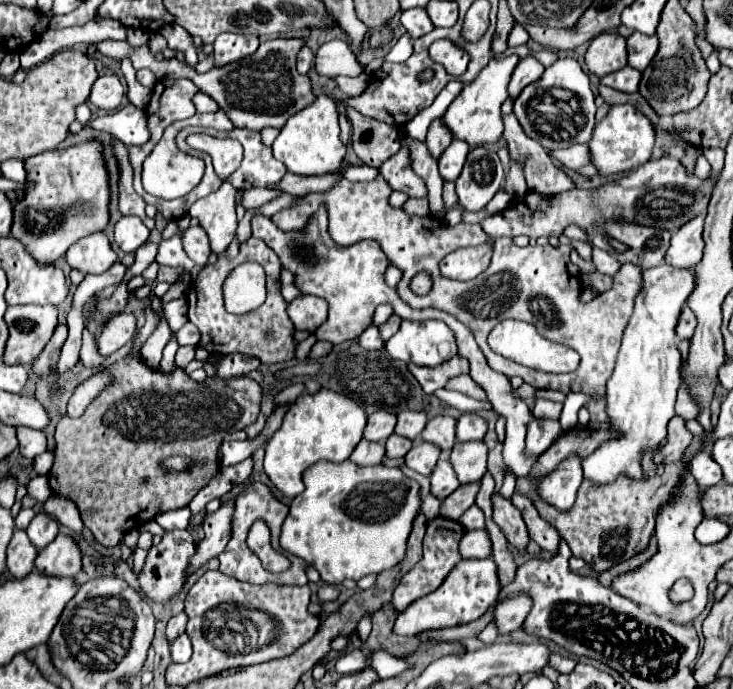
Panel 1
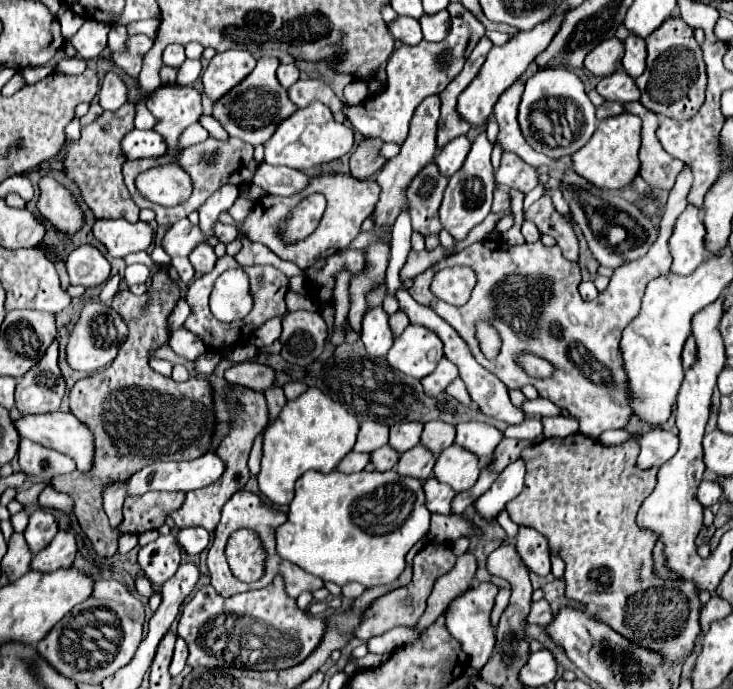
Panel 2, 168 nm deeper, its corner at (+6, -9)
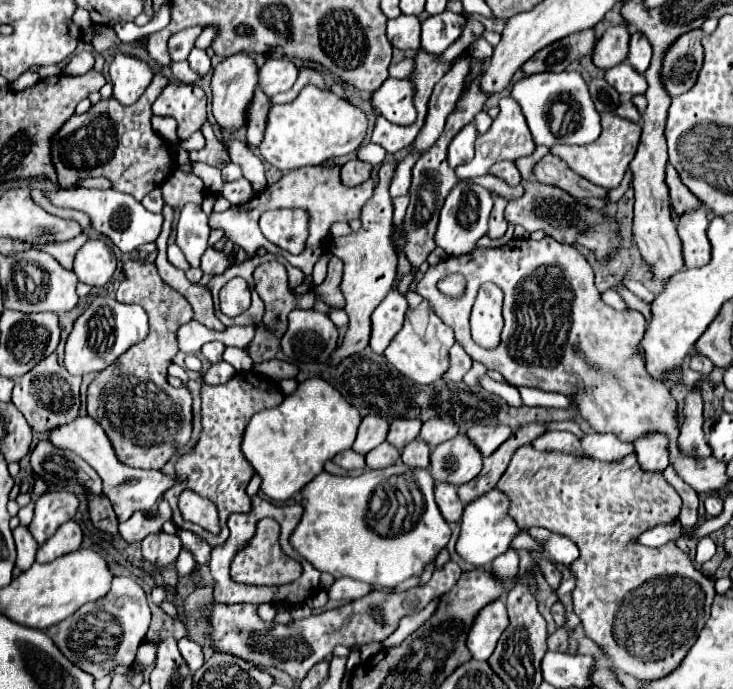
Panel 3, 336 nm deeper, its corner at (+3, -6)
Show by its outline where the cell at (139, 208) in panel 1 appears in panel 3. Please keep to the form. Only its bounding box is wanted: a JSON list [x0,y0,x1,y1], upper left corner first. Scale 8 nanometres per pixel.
[52,73,176,201]

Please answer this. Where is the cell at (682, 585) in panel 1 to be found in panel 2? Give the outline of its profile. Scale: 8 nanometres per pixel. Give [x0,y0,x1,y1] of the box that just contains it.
[507,434,701,664]

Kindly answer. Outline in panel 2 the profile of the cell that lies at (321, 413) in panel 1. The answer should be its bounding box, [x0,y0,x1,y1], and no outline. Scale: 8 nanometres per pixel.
[259,388,359,504]

